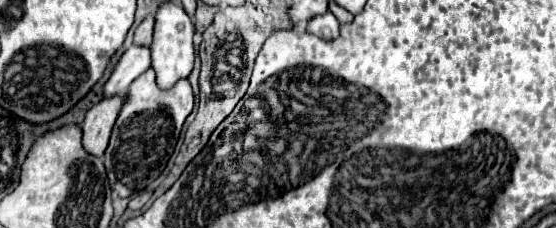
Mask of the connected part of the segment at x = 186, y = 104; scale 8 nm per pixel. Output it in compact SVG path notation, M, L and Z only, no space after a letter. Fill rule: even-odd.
M149 69L129 87L127 103L123 105L109 147L105 151L105 169L111 189L119 197L131 197L153 183L165 169L173 155L181 127L193 109L193 91L187 79L179 81L173 89L161 91L155 83L155 73Z

